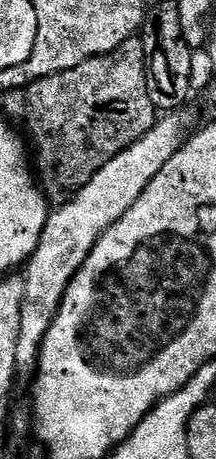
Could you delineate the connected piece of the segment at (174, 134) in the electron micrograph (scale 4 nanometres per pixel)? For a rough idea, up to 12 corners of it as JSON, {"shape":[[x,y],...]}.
{"shape":[[174,110],[51,211],[24,272],[33,369],[74,275],[188,139]]}

